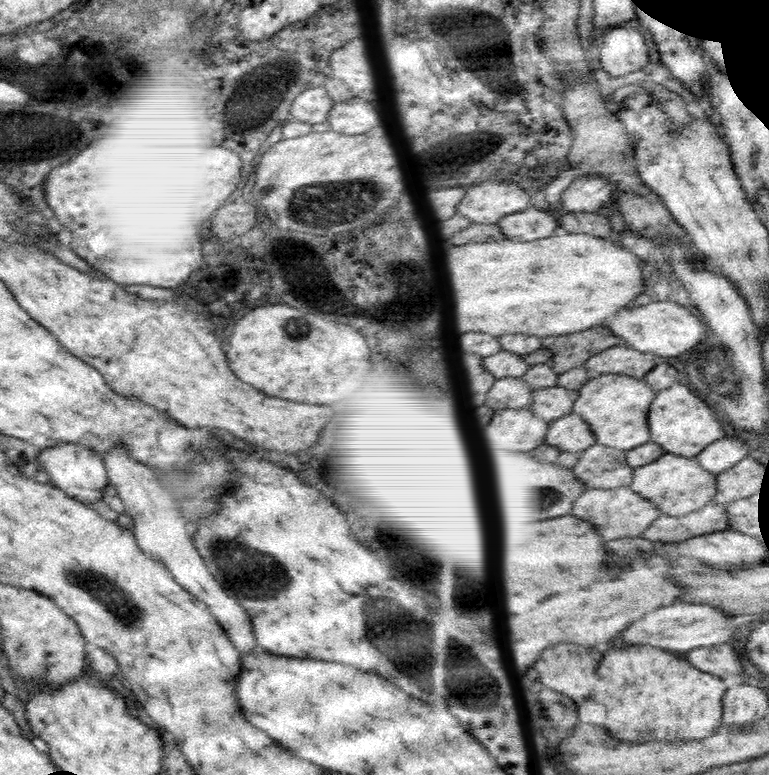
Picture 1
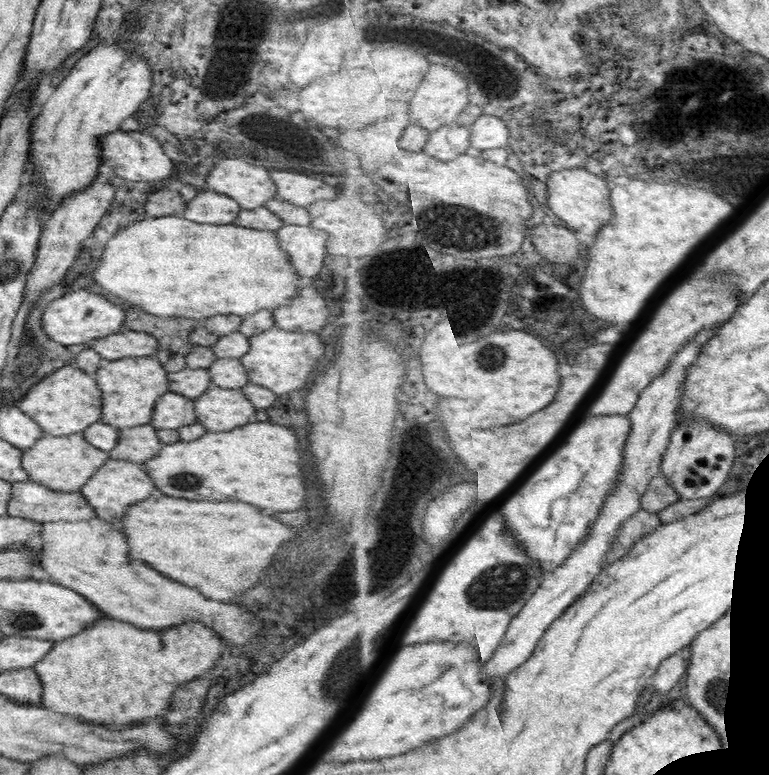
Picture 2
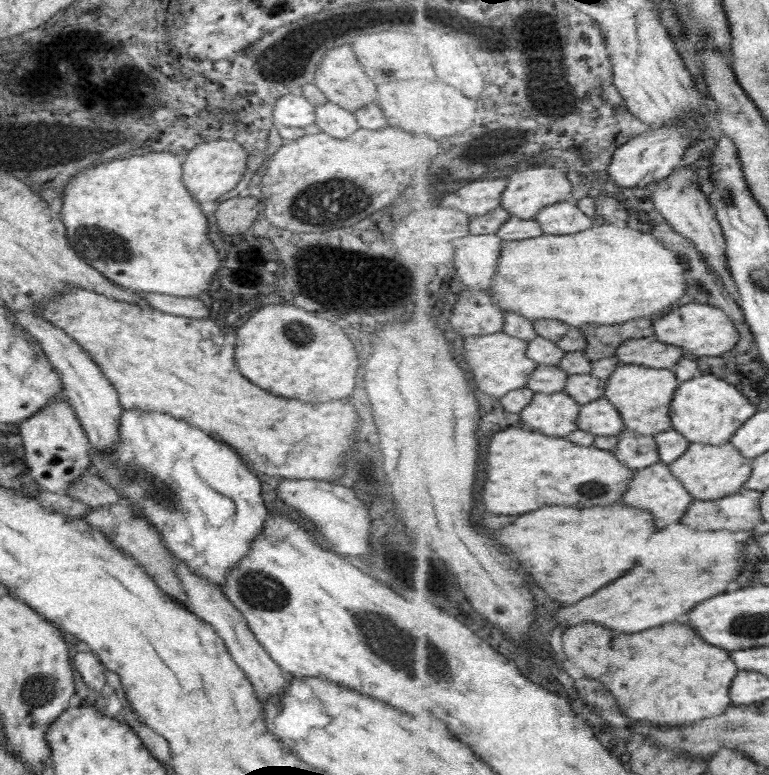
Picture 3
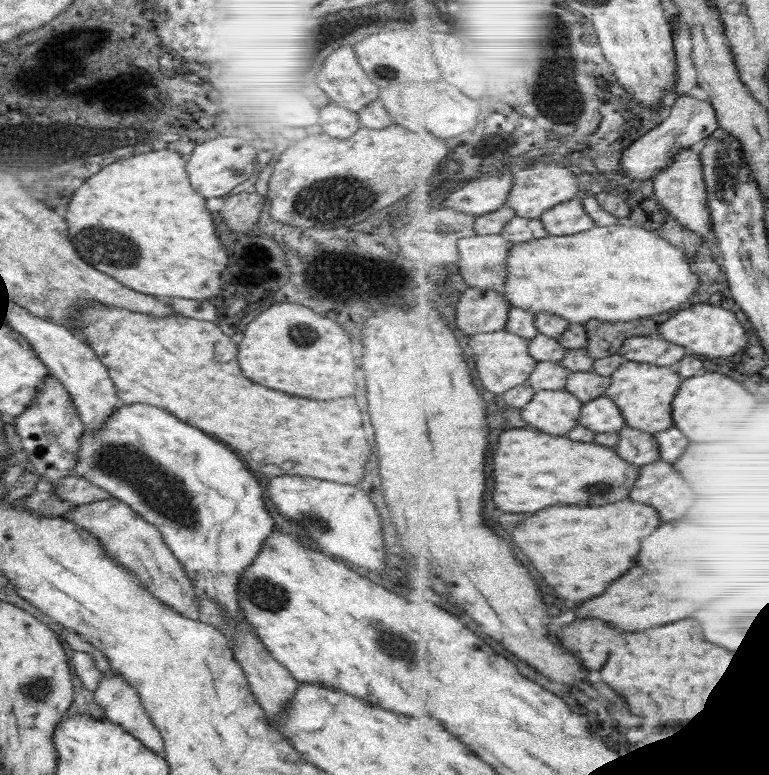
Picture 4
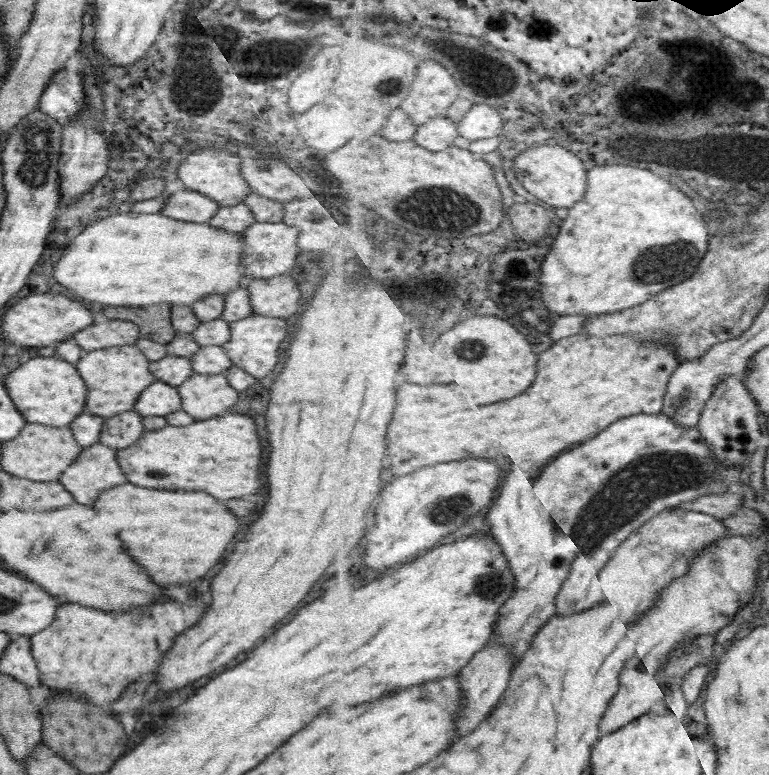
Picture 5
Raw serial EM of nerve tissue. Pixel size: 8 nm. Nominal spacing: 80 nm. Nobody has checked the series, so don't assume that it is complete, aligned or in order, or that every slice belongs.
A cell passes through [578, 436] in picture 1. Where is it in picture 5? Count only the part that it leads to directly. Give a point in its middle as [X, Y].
[156, 399]

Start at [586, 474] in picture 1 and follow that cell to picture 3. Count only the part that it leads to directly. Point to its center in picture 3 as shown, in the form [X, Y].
[640, 451]

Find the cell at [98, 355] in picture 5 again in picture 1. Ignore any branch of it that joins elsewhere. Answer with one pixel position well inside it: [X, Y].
[619, 406]

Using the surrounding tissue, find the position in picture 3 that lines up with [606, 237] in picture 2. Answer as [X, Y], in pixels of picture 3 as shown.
[183, 209]

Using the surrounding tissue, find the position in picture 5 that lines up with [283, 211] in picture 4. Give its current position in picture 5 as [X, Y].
[493, 224]

